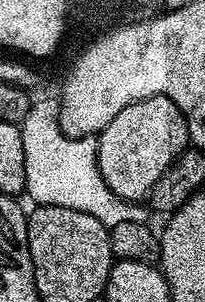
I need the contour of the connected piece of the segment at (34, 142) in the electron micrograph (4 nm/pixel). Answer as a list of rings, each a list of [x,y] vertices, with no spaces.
[[[58,98],[34,100],[20,126],[23,135],[25,193],[33,203],[71,207],[71,211],[90,213],[106,227],[112,227],[115,223],[146,220],[144,204],[124,201],[109,190],[105,176],[97,165],[97,137],[70,137],[61,130],[61,101]]]

